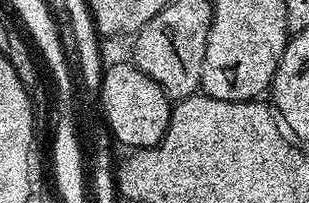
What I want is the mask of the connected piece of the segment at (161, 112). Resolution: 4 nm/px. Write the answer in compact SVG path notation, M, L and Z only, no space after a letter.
M133 63L104 67L103 79L97 89L99 100L103 103L103 116L111 127L110 135L124 144L124 149L152 148L161 142L169 127L172 101L153 78L147 76Z

